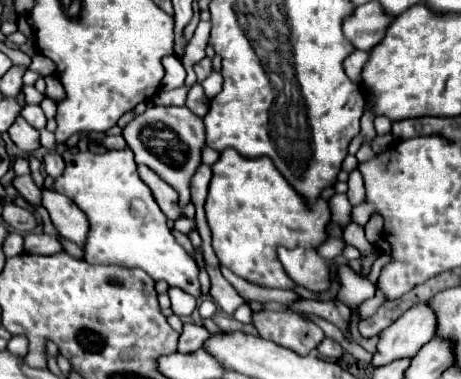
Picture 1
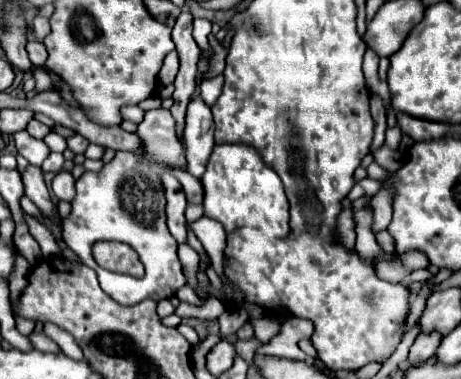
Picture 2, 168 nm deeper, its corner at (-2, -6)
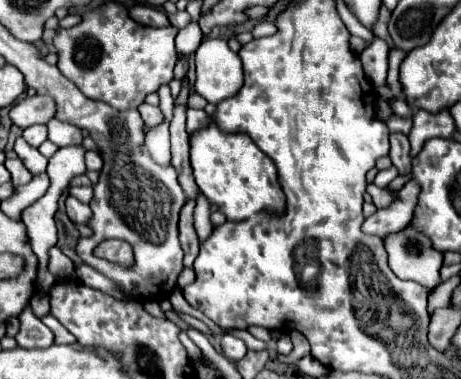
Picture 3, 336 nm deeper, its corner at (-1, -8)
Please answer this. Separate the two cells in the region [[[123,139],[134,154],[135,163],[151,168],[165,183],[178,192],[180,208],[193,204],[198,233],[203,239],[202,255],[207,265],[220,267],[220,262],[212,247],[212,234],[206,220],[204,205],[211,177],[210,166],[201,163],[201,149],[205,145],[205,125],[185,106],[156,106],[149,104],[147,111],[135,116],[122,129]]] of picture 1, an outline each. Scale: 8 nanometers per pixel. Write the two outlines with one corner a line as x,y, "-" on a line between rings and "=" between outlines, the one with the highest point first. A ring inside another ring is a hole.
149,104
147,111
135,116
122,129
123,139
127,144
127,147
131,149
134,154
135,163
138,165
144,165
151,168
153,172
156,172
165,183
178,192
178,204
180,208
184,208
190,202
190,181
192,176
195,175
197,167
201,165
201,149
206,147
205,145
205,125
203,125
202,118
198,118
193,112
189,111
189,108
185,106
156,106
=
201,164
197,167
195,175
190,181
190,203
195,207
195,218
198,233
203,239
202,255
207,265
220,267
220,262
212,247
212,234
206,220
204,205
211,177
213,177
210,166

